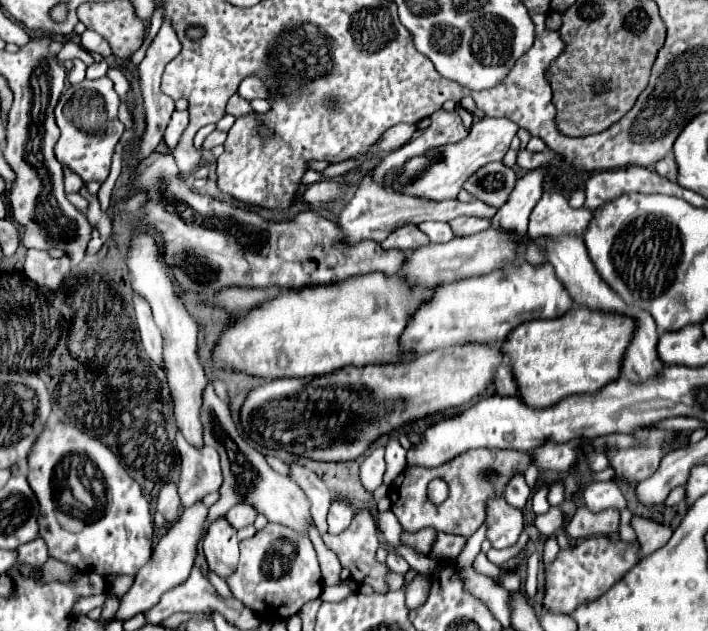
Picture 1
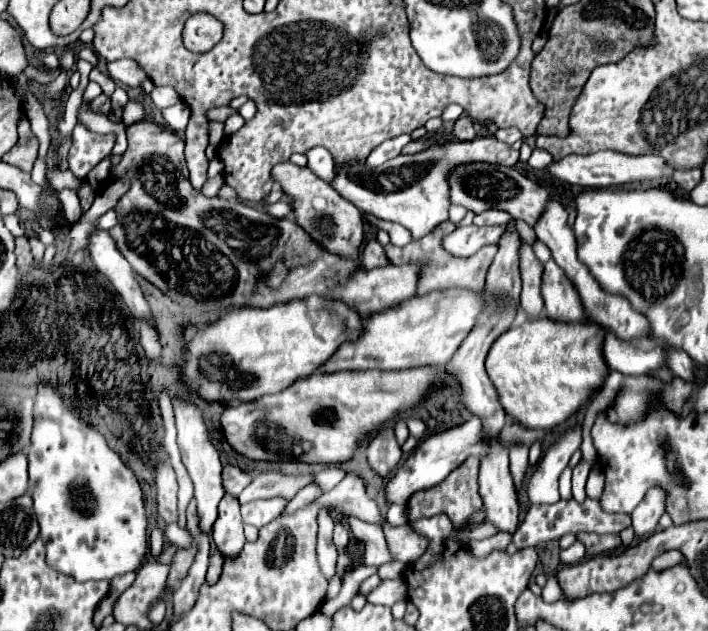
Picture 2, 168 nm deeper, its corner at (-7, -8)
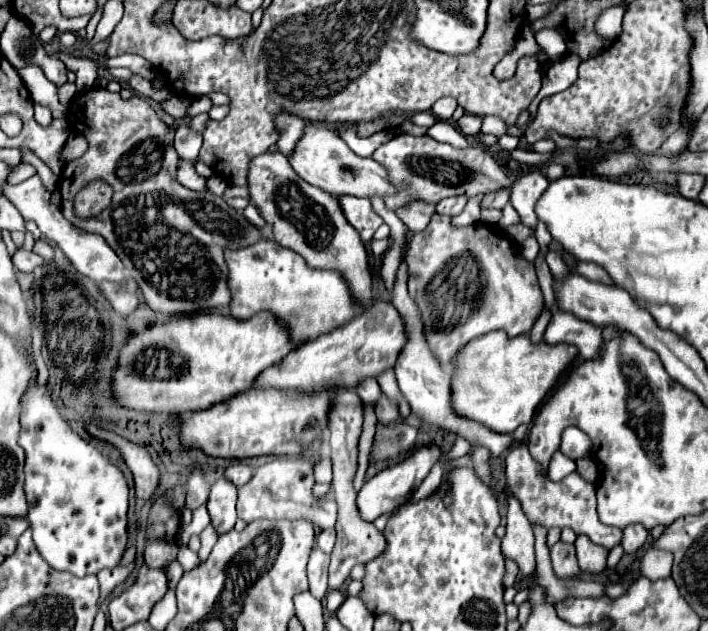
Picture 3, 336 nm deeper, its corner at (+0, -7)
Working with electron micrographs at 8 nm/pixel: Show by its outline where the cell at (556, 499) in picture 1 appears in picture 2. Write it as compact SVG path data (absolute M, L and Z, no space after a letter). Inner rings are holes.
M566 467L560 475L560 497L562 499L570 499L572 497L572 483L570 483L570 477L572 477L572 469Z

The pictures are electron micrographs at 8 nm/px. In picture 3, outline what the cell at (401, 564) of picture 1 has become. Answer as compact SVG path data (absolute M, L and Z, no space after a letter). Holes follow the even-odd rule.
M313 444L309 452L303 452L295 460L273 460L261 468L257 468L255 476L249 484L239 488L239 500L237 500L237 514L245 522L253 522L259 518L269 520L281 520L281 518L307 518L313 520L319 528L335 526L337 522L337 504L335 502L323 502L311 494L311 488L315 484L313 480L313 460L319 456L319 444Z

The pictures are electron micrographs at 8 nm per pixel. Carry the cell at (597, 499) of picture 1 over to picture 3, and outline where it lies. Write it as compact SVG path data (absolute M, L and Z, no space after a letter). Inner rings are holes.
M525 444L513 448L509 456L505 458L507 464L507 486L513 492L513 496L521 502L523 514L533 526L543 526L547 530L551 528L571 528L575 534L589 536L595 544L613 548L621 542L621 530L613 526L605 526L599 522L595 512L595 484L585 482L577 472L569 474L561 482L551 482L545 474L541 474L539 464L531 458Z

